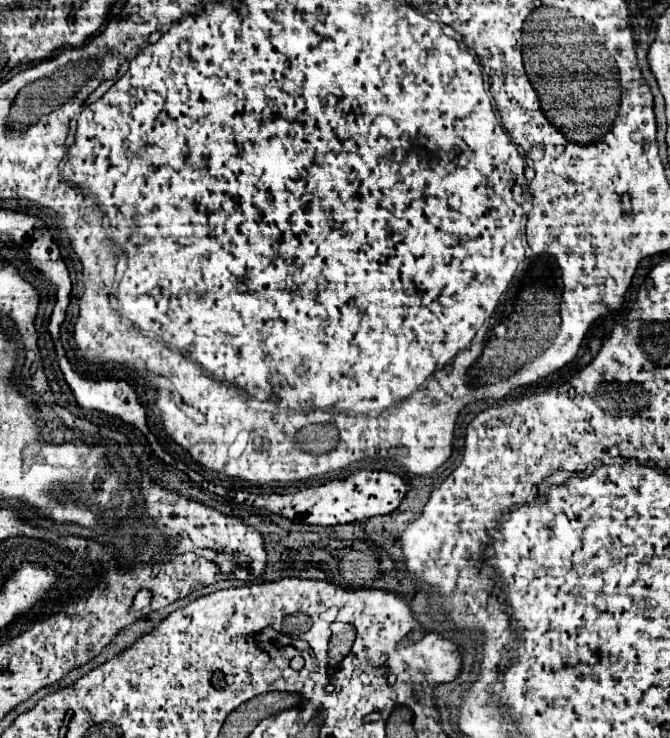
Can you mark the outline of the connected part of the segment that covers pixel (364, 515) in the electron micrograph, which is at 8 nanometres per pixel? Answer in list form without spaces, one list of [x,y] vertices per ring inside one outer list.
[[[359,471],[339,481],[328,481],[319,487],[303,489],[289,494],[260,494],[253,507],[273,512],[307,525],[341,525],[363,521],[375,515],[389,515],[397,511],[407,495],[407,479],[389,471]]]

